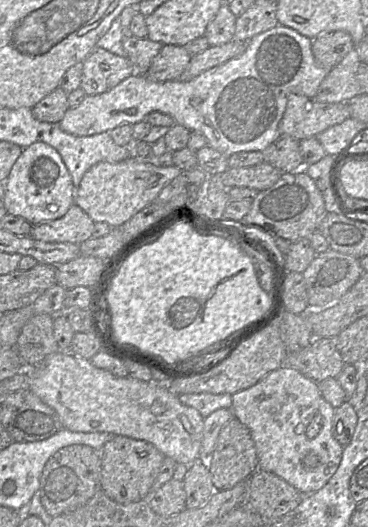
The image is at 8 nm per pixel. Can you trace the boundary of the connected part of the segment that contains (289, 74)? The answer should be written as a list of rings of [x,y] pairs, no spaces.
[[[277,25],[251,38],[241,55],[201,73],[192,80],[157,82],[143,73],[136,73],[106,92],[87,95],[77,107],[69,107],[59,125],[69,134],[90,136],[110,131],[119,125],[134,125],[143,121],[151,112],[161,112],[171,116],[176,124],[191,132],[202,134],[209,147],[228,158],[238,152],[263,152],[280,136],[279,124],[285,113],[289,95],[299,94],[314,98],[330,71],[317,63],[312,52],[312,42],[313,39],[289,27]]]

